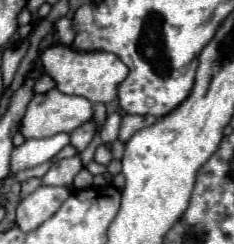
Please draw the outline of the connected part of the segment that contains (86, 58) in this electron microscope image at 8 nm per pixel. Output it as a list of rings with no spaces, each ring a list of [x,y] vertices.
[[[56,42],[40,52],[40,64],[44,72],[54,80],[56,90],[72,96],[82,96],[90,102],[112,102],[116,98],[116,86],[128,76],[128,68],[108,52],[74,52],[68,46]]]

